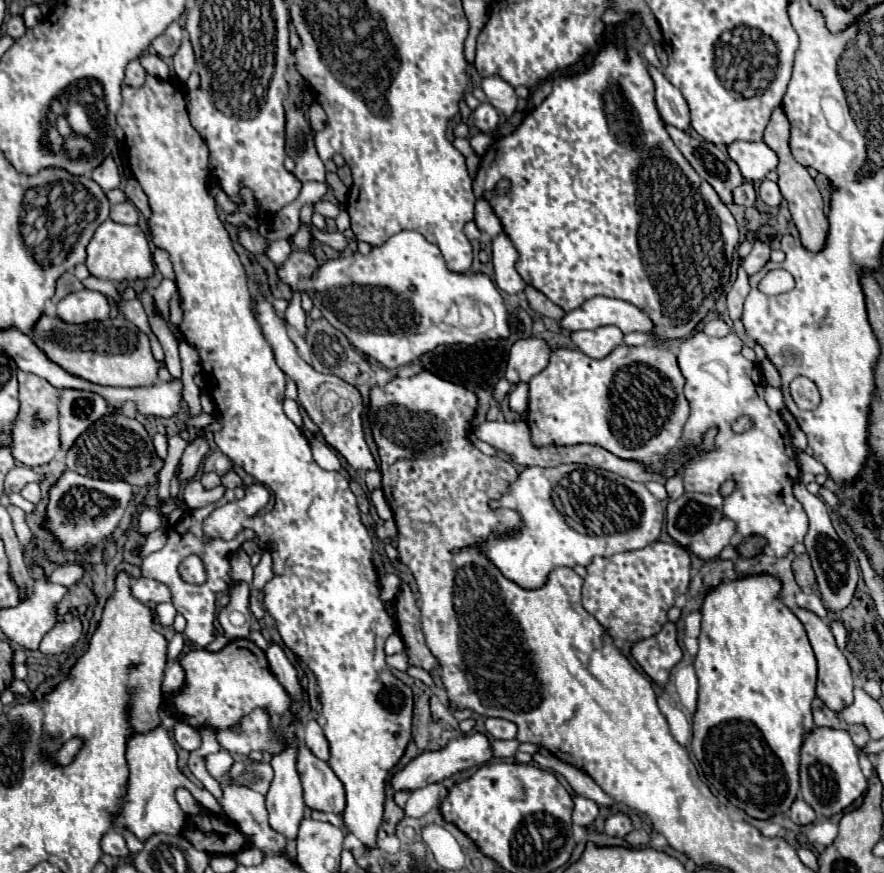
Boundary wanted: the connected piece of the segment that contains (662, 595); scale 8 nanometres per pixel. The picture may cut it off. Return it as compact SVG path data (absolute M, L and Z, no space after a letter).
M654 541L644 549L624 551L612 557L596 557L586 567L588 575L584 579L582 587L582 605L584 609L598 619L598 623L606 629L606 633L612 639L624 639L624 641L640 641L646 637L652 637L660 631L660 627L666 623L666 611L674 605L674 597L678 593L686 593L690 585L690 553L680 547L678 543L664 543Z

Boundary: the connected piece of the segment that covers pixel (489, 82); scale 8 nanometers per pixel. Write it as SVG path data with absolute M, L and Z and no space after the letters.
M486 77L482 79L482 89L488 97L488 103L492 103L492 107L496 107L496 111L500 111L506 119L510 119L514 115L516 109L516 93L514 89L502 81L500 77Z

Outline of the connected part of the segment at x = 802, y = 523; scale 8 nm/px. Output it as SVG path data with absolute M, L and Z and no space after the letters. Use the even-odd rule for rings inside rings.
M694 333L686 341L682 341L678 349L678 365L682 375L686 377L686 397L690 401L690 417L684 425L684 435L680 441L680 447L688 447L688 443L700 443L702 433L708 427L718 427L720 433L716 437L716 449L708 455L702 455L700 459L694 459L692 463L686 465L684 469L684 489L686 491L700 491L700 493L718 493L722 483L734 481L734 491L724 497L724 515L736 523L736 531L744 537L748 535L762 535L768 539L768 545L776 551L778 557L786 555L796 543L802 543L806 533L808 533L808 519L802 509L802 505L794 499L792 495L792 485L798 481L800 469L794 457L794 447L790 441L788 427L778 423L778 415L766 405L764 401L764 383L760 377L758 367L744 359L740 353L742 341L730 333L726 337L708 337L706 333ZM746 415L752 421L752 427L736 433L732 429L732 423Z

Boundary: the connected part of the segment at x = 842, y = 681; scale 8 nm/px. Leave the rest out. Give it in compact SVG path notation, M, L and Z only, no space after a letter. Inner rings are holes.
M794 607L792 609L794 615L802 621L802 625L806 627L806 633L808 633L808 639L812 643L812 649L816 653L816 661L818 661L818 685L816 685L816 695L818 699L826 705L826 707L832 707L832 711L836 711L838 715L842 713L844 707L852 705L854 701L854 679L852 679L852 669L844 657L844 653L838 649L836 641L834 641L834 635L830 631L830 625L824 623L818 615L812 615L812 611L804 611L800 607Z

